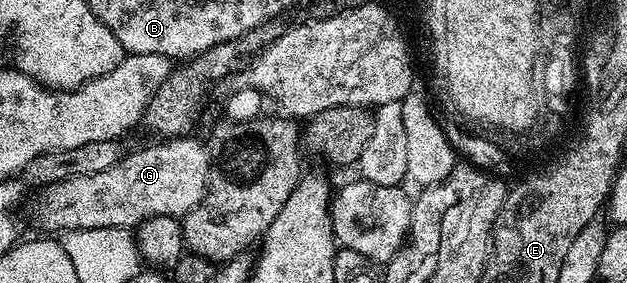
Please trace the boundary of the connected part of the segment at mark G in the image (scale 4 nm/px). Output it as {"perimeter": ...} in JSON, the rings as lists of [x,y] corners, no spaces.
{"perimeter":[[[172,137],[166,138],[161,143],[153,143],[150,147],[141,147],[138,151],[130,150],[121,161],[111,169],[103,169],[103,173],[91,173],[91,177],[71,177],[67,181],[59,181],[58,183],[50,183],[48,187],[40,192],[41,200],[37,203],[37,208],[34,209],[33,215],[37,218],[37,223],[42,227],[42,232],[45,233],[64,233],[66,231],[108,231],[110,229],[135,229],[143,221],[147,221],[151,217],[183,217],[188,211],[193,211],[194,208],[201,203],[201,198],[205,196],[205,186],[209,184],[209,150],[204,142],[201,143],[192,137]]]}

